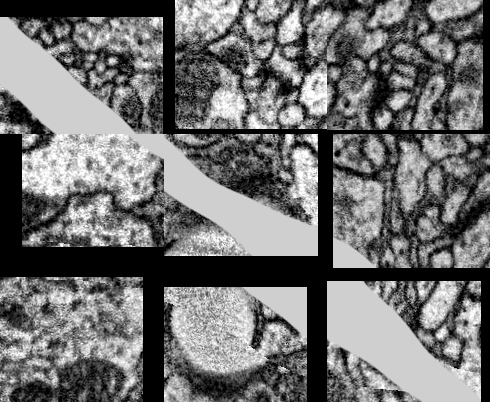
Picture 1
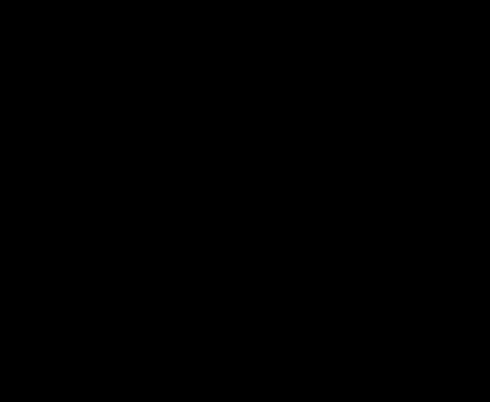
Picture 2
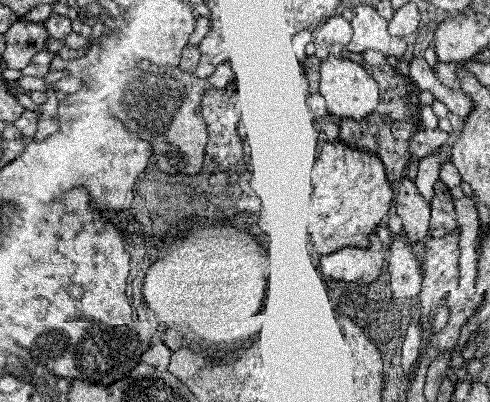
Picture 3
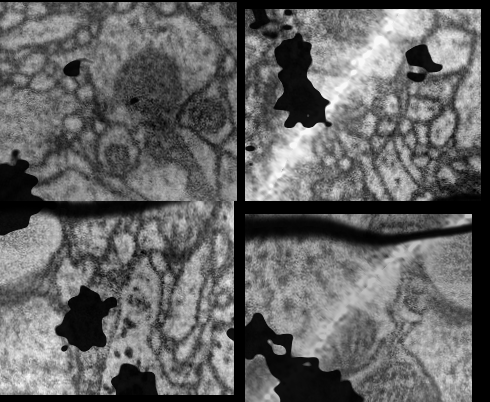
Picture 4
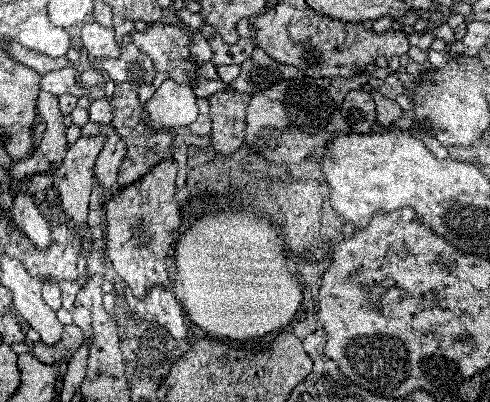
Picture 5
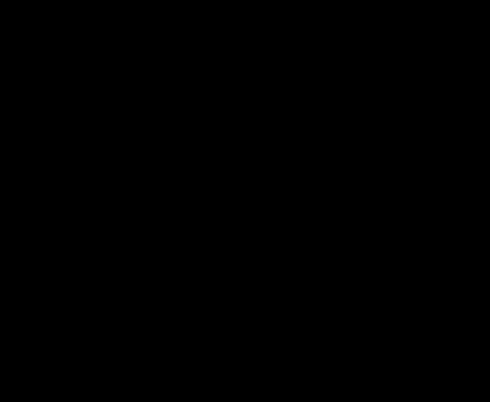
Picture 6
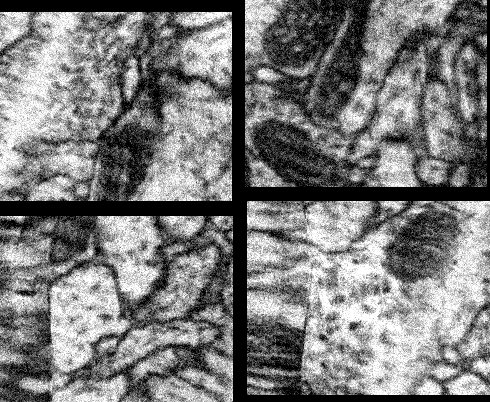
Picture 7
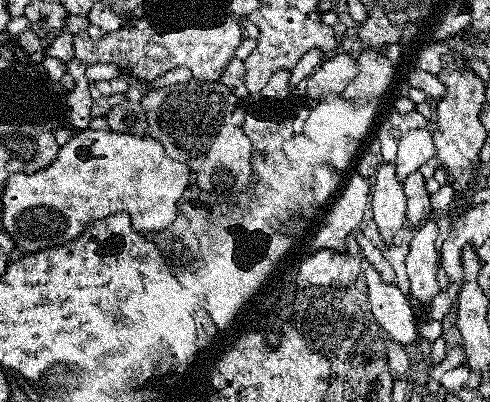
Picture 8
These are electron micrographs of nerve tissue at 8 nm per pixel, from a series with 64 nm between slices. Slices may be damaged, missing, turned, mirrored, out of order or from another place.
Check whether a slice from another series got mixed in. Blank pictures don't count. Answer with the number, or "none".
7

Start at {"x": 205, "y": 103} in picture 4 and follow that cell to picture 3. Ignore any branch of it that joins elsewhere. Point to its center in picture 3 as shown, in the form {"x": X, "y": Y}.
{"x": 190, "y": 56}

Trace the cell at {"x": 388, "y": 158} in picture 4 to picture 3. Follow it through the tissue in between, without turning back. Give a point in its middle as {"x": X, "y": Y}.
{"x": 413, "y": 208}

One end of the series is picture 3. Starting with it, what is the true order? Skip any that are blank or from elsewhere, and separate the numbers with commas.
3, 8, 1, 5, 4

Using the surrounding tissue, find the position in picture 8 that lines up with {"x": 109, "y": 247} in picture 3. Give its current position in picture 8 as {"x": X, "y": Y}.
{"x": 156, "y": 268}

